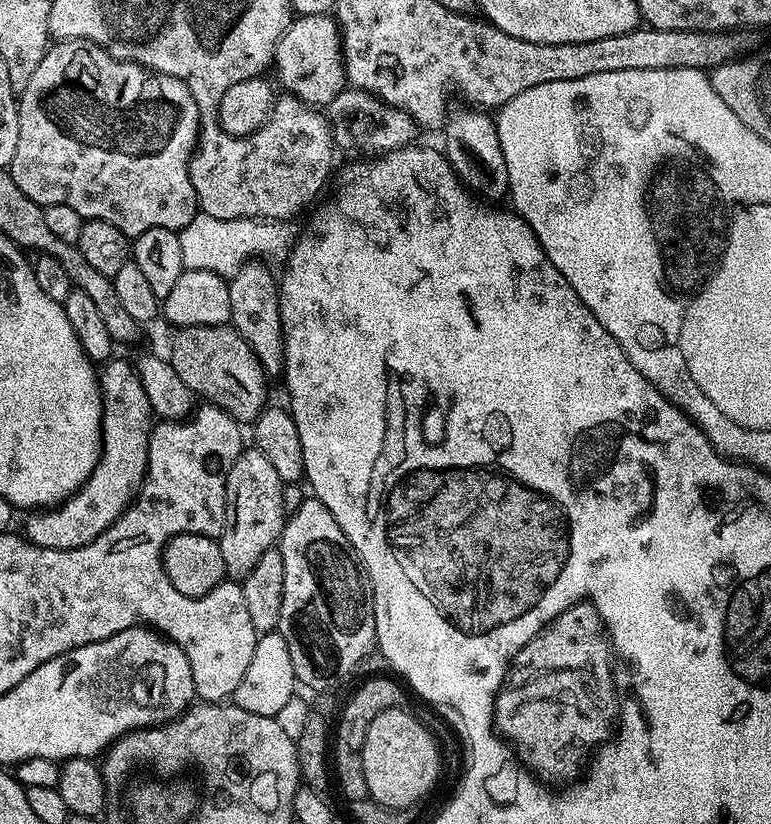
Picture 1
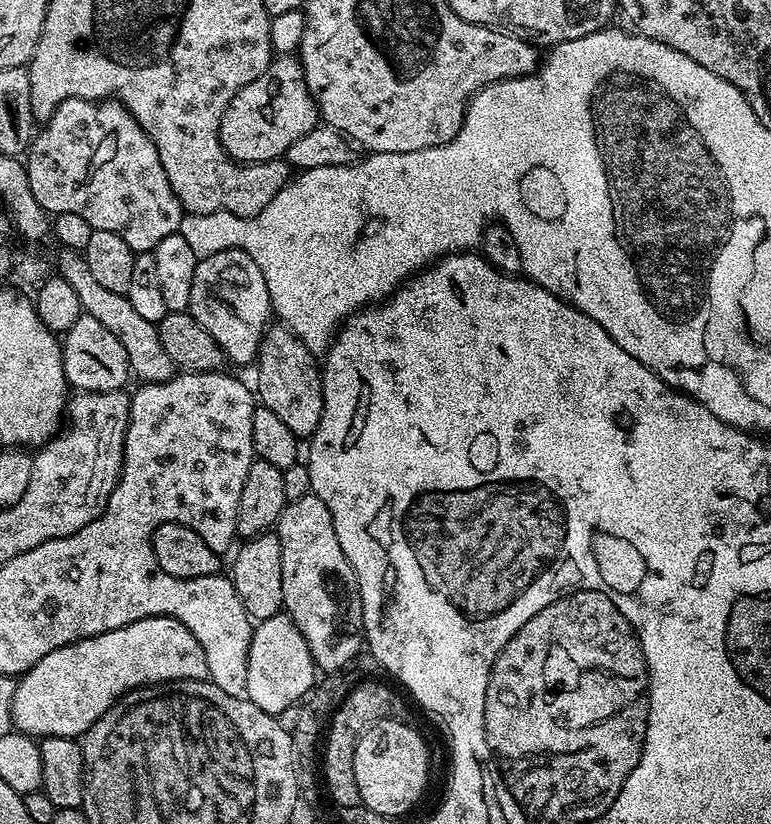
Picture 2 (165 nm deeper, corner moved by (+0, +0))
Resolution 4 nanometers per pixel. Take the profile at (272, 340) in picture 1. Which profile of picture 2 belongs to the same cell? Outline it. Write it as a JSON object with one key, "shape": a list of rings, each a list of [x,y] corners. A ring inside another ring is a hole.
{"shape":[[[276,322],[265,331],[255,368],[254,392],[259,403],[271,410],[297,438],[311,438],[324,409],[322,368],[314,353],[291,330]]]}

